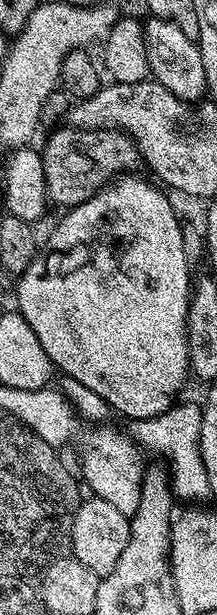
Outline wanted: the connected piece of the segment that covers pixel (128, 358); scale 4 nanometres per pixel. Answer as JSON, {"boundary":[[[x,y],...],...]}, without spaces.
{"boundary":[[[122,174],[103,188],[98,188],[90,200],[76,204],[68,209],[65,216],[57,224],[57,229],[40,245],[37,257],[27,266],[27,270],[16,277],[17,304],[16,311],[27,320],[40,346],[47,352],[58,373],[75,378],[87,389],[93,390],[99,398],[109,404],[114,413],[122,412],[130,421],[155,418],[172,408],[176,397],[185,384],[185,376],[189,371],[189,331],[187,330],[187,314],[189,313],[189,294],[191,291],[191,275],[189,276],[189,256],[185,253],[185,236],[181,233],[181,224],[177,221],[177,212],[173,204],[160,192],[156,183],[148,184],[140,180],[137,174]]]}

